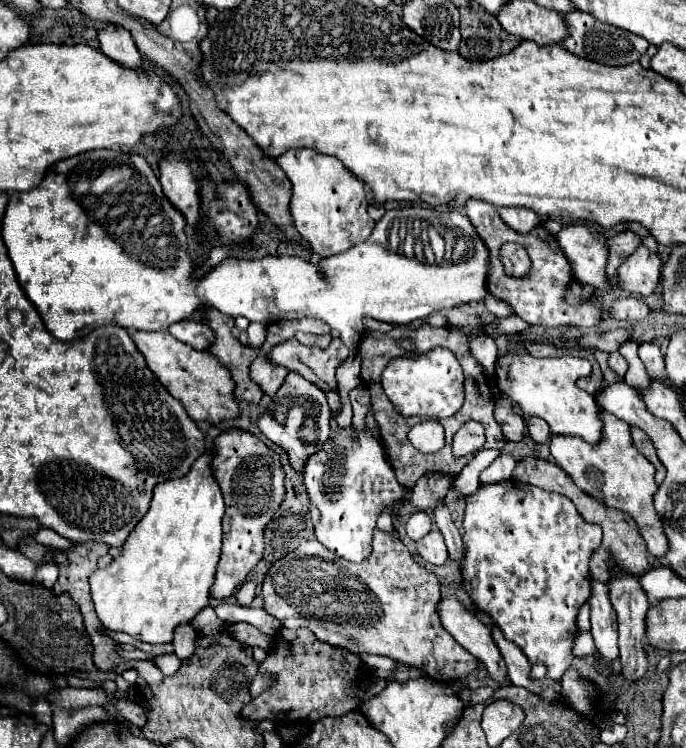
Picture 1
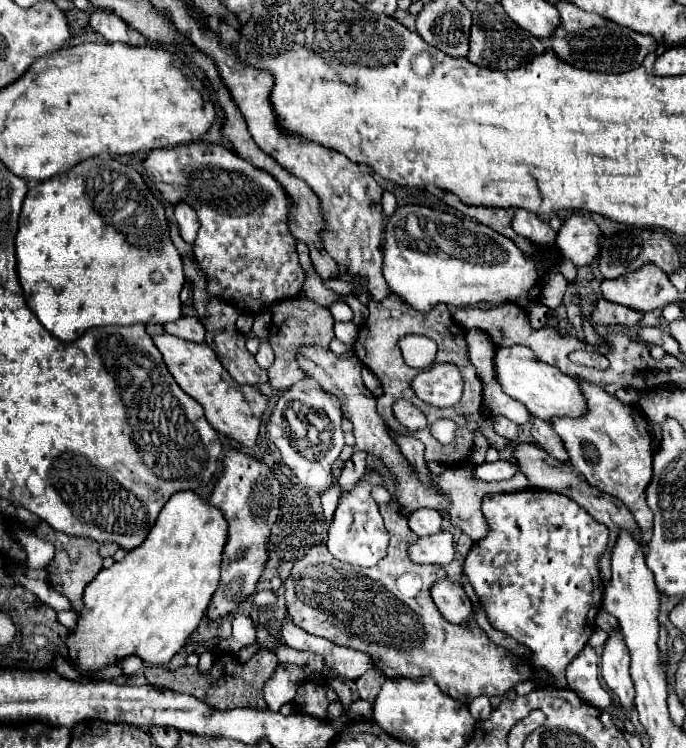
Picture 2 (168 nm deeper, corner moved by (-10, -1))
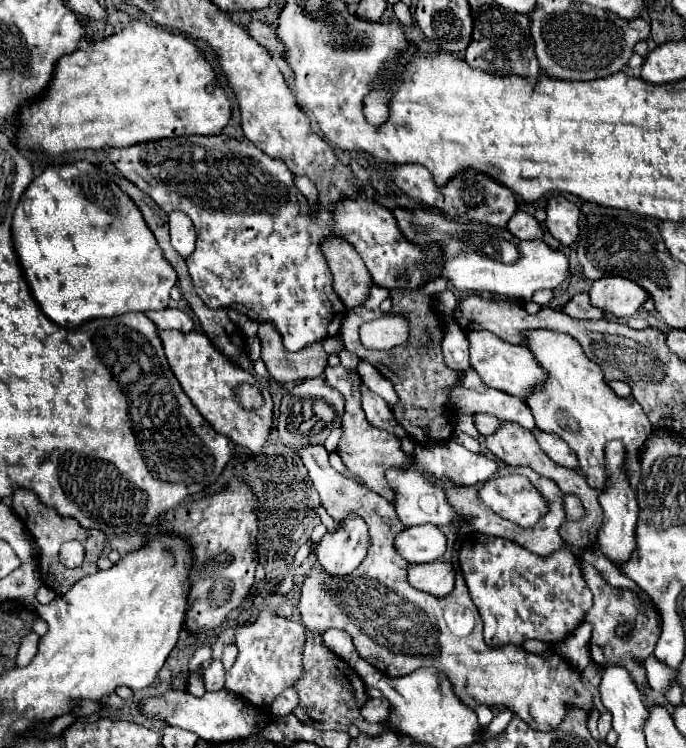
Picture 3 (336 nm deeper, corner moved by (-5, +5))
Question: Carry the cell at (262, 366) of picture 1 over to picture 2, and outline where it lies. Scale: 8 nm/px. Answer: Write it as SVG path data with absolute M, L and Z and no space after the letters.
M295 297L287 301L279 301L271 307L271 327L269 327L269 345L275 353L275 361L269 367L269 383L277 391L285 391L297 381L305 377L303 369L297 363L297 351L301 345L317 345L323 349L329 349L329 343L333 341L333 317L331 313L321 307L319 303L307 299L307 297Z

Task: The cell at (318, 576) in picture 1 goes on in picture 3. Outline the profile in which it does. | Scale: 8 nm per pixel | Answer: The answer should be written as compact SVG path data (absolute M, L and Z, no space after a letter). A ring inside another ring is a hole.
M304 447L298 451L298 455L302 457L330 517L340 521L348 511L356 511L370 525L372 537L372 547L354 573L346 577L330 577L330 573L322 571L320 567L312 567L310 573L304 575L298 611L304 627L310 633L322 635L332 627L346 631L352 637L358 655L388 677L402 677L418 667L434 667L452 681L452 689L464 705L472 707L478 701L484 701L486 705L510 707L536 731L556 727L564 719L566 703L574 703L590 711L590 691L582 685L580 673L570 669L560 655L540 657L526 653L516 645L498 645L498 649L490 649L486 645L482 635L482 619L476 613L476 605L470 599L460 571L456 570L454 589L444 599L422 593L408 583L408 563L394 549L394 537L406 527L402 521L398 521L392 503L388 503L384 497L378 497L378 493L370 493L370 489L366 489L360 481L334 471L324 447ZM454 599L468 607L476 617L476 625L466 637L454 637L442 617L446 603Z

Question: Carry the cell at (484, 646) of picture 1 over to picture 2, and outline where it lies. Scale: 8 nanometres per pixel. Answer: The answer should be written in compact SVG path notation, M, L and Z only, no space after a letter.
M449 577L439 579L437 583L431 585L431 597L447 621L467 623L473 605L457 581Z

